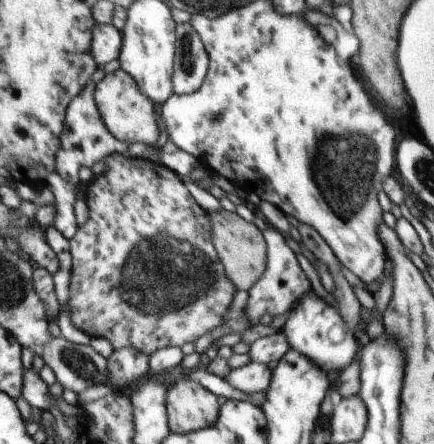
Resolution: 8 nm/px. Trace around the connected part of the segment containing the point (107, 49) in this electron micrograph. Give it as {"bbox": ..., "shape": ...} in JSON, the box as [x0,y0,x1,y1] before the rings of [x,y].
{"bbox":[92,24,123,67],"shape":[[[97,24],[92,40],[92,53],[102,67],[111,60],[119,60],[123,46],[122,31],[113,25]]]}

